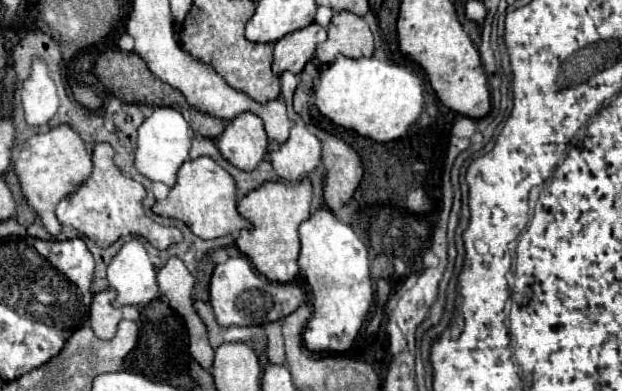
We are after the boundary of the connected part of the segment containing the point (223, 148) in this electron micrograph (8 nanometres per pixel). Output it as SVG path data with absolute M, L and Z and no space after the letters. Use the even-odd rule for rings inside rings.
M241 113L215 141L221 155L241 171L253 171L267 151L267 133L255 113Z

